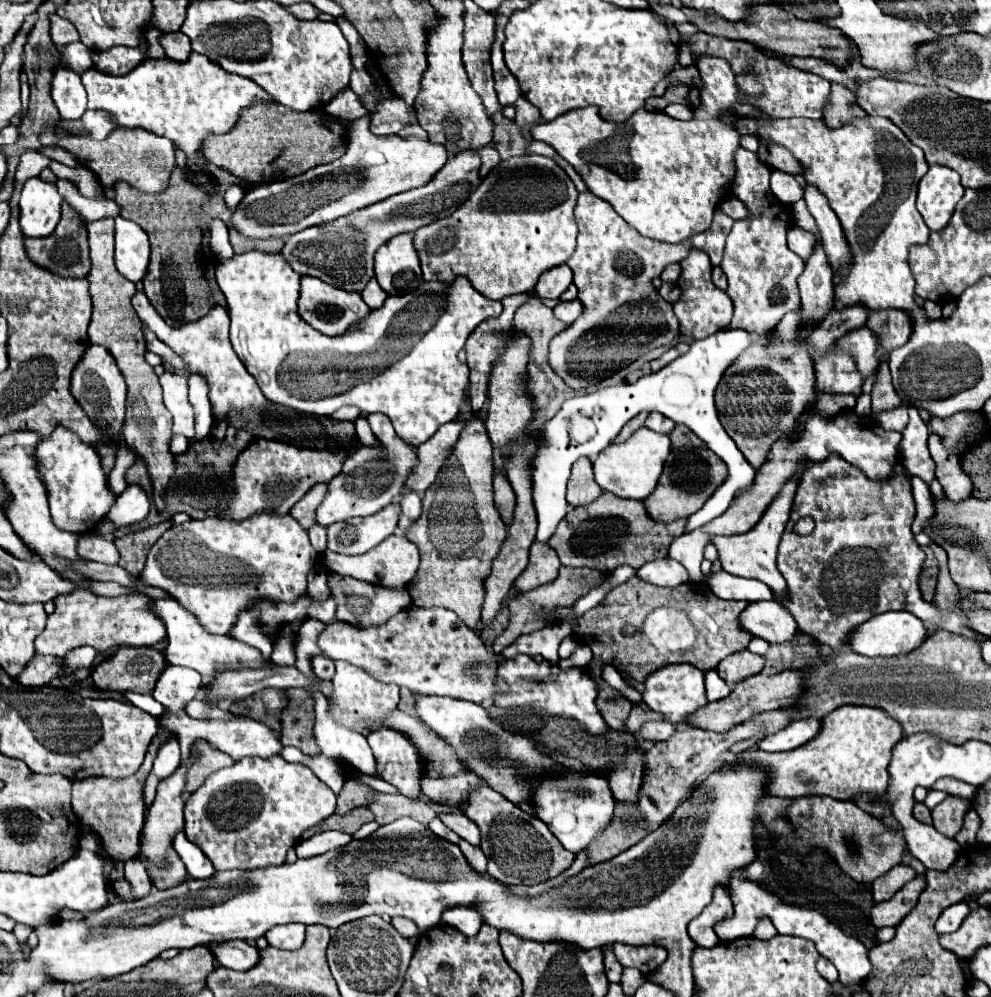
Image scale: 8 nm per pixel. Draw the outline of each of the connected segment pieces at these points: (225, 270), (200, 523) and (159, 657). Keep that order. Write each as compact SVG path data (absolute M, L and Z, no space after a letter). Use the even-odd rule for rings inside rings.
M257 250L235 254L233 258L217 262L215 276L229 306L231 344L249 374L257 380L267 400L317 416L331 416L337 408L347 404L357 406L365 414L383 412L393 422L397 436L405 438L405 442L413 446L423 444L443 424L455 420L469 384L469 368L457 360L457 354L477 324L491 316L499 316L503 310L499 300L487 300L471 286L469 278L457 276L453 282L423 282L409 294L389 296L379 310L373 310L369 318L361 322L361 326L349 330L343 336L329 337L299 318L297 300L301 290L301 274L291 270L281 254L265 254ZM437 366L455 366L455 370L431 370Z
M257 514L245 522L231 522L223 518L187 520L169 528L149 550L147 564L141 578L149 586L169 590L173 598L197 614L199 622L211 634L227 634L229 626L235 626L241 612L253 608L259 602L297 602L307 594L307 572L317 560L317 552L309 542L307 532L299 526L295 518Z
M123 646L123 648L117 650L117 654L113 654L113 658L107 658L93 668L91 680L93 680L93 686L99 688L99 690L115 690L115 692L131 690L131 692L151 694L157 678L161 676L161 672L167 666L165 662L167 660L165 660L165 654L161 650L149 648L149 646L141 646L141 648Z

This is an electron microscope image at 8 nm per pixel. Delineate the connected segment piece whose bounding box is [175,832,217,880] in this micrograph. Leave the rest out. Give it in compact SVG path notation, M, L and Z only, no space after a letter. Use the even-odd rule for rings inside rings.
M185 832L177 834L177 838L175 838L175 850L181 854L181 860L185 862L191 878L205 880L205 878L215 876L217 870L215 870L213 862L205 856L205 852L197 844L193 844L193 842L187 840Z

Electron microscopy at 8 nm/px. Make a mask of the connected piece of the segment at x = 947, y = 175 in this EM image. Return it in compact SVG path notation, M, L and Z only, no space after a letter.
M929 166L929 172L919 182L917 194L917 210L929 230L943 230L947 226L963 194L965 188L957 172L945 166Z

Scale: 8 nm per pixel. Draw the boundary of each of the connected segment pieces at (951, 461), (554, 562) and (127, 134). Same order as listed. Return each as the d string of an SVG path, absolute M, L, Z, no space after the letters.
M939 434L929 436L929 452L937 464L935 476L941 482L947 498L951 502L963 502L971 496L973 482L961 468L961 454L953 450L945 450L943 438Z
M533 542L529 566L515 580L517 594L525 594L525 592L535 590L543 584L553 582L559 574L559 566L561 566L561 562L559 562L559 556L553 548L549 548L545 542Z
M61 120L61 126L65 130L71 130L71 136L65 142L61 142L61 146L73 152L79 158L81 166L91 168L103 188L111 188L119 180L125 180L135 190L145 194L161 194L169 188L169 176L175 170L175 148L167 138L149 134L147 130L141 130L141 128L137 130L115 128L105 140L95 142L75 134L81 128L79 120L73 120L73 122Z

